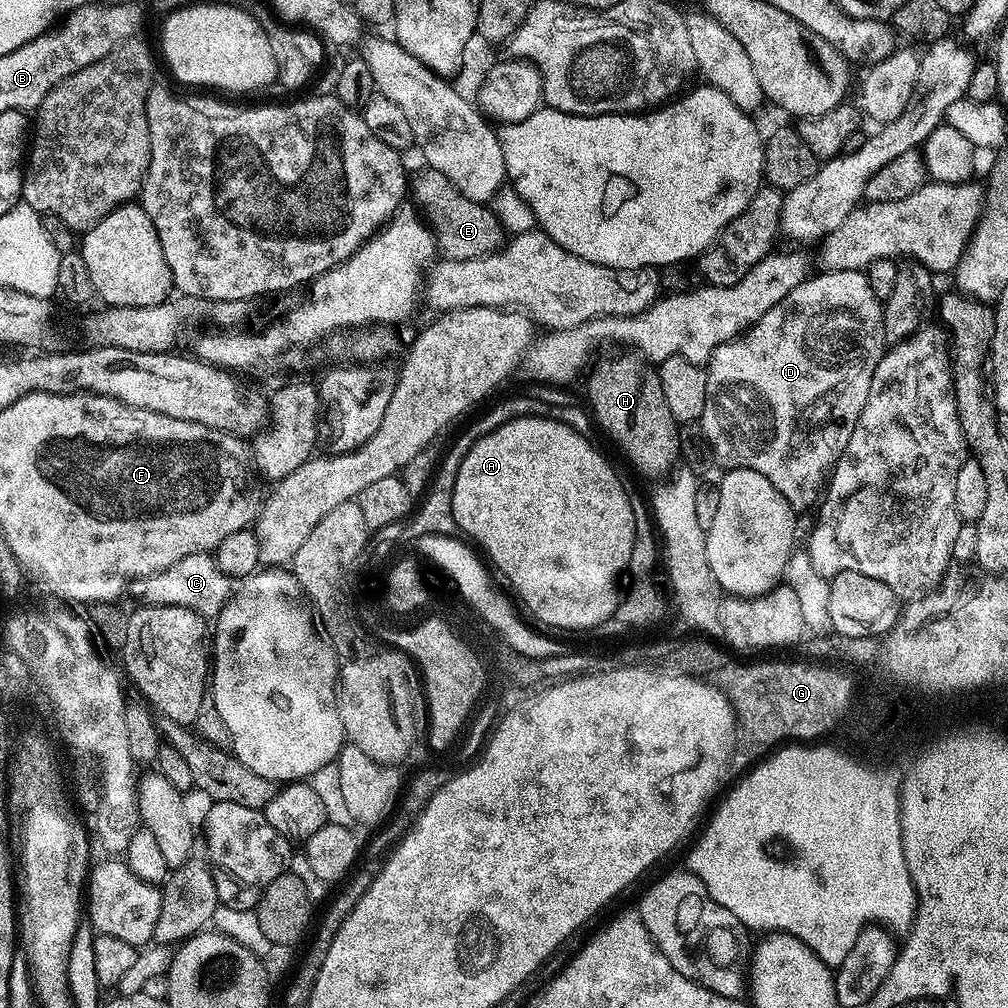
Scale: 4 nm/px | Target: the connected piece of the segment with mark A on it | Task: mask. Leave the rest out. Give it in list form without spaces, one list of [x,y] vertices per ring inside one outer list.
[[[551,415],[523,416],[498,426],[498,430],[478,438],[478,442],[474,442],[474,446],[470,446],[466,458],[462,458],[462,466],[458,466],[458,478],[454,482],[454,490],[452,491],[454,522],[458,522],[461,533],[487,557],[490,564],[490,559],[492,559],[493,565],[491,564],[491,567],[493,569],[496,567],[512,583],[513,590],[520,595],[519,603],[524,608],[532,604],[528,610],[529,613],[540,612],[542,619],[553,620],[554,622],[595,622],[596,619],[604,620],[604,615],[612,612],[610,598],[612,598],[614,574],[616,572],[626,572],[630,565],[630,554],[634,550],[636,527],[634,526],[634,510],[632,509],[633,497],[628,496],[623,482],[616,477],[616,472],[608,465],[607,458],[591,444],[593,441],[589,437],[578,434],[572,429],[572,425],[563,419],[560,419],[561,421],[552,419]]]

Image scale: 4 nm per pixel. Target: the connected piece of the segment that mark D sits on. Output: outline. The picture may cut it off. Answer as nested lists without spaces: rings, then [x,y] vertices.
[[[838,270],[837,272],[821,272],[809,275],[778,306],[766,310],[762,318],[752,325],[747,332],[743,333],[735,340],[718,346],[712,352],[706,365],[708,369],[708,381],[706,382],[706,410],[699,420],[699,424],[704,427],[706,438],[712,447],[712,454],[717,465],[721,464],[721,469],[749,468],[758,470],[762,478],[770,478],[774,490],[790,502],[793,512],[803,514],[816,499],[821,499],[822,489],[829,479],[830,473],[836,466],[836,460],[844,453],[846,442],[850,442],[850,434],[854,434],[854,426],[858,426],[858,418],[866,406],[866,398],[870,394],[870,382],[874,378],[874,370],[878,362],[883,358],[886,351],[886,341],[884,338],[884,305],[870,290],[870,282],[863,271]]]

